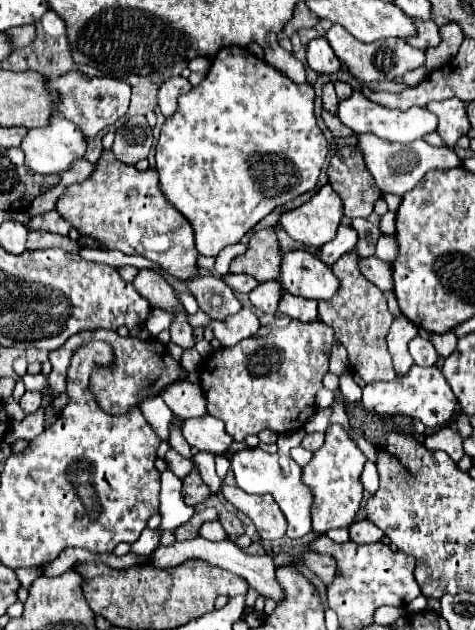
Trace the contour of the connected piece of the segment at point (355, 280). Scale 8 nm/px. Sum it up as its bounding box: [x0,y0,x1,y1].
[319,251,395,383]

